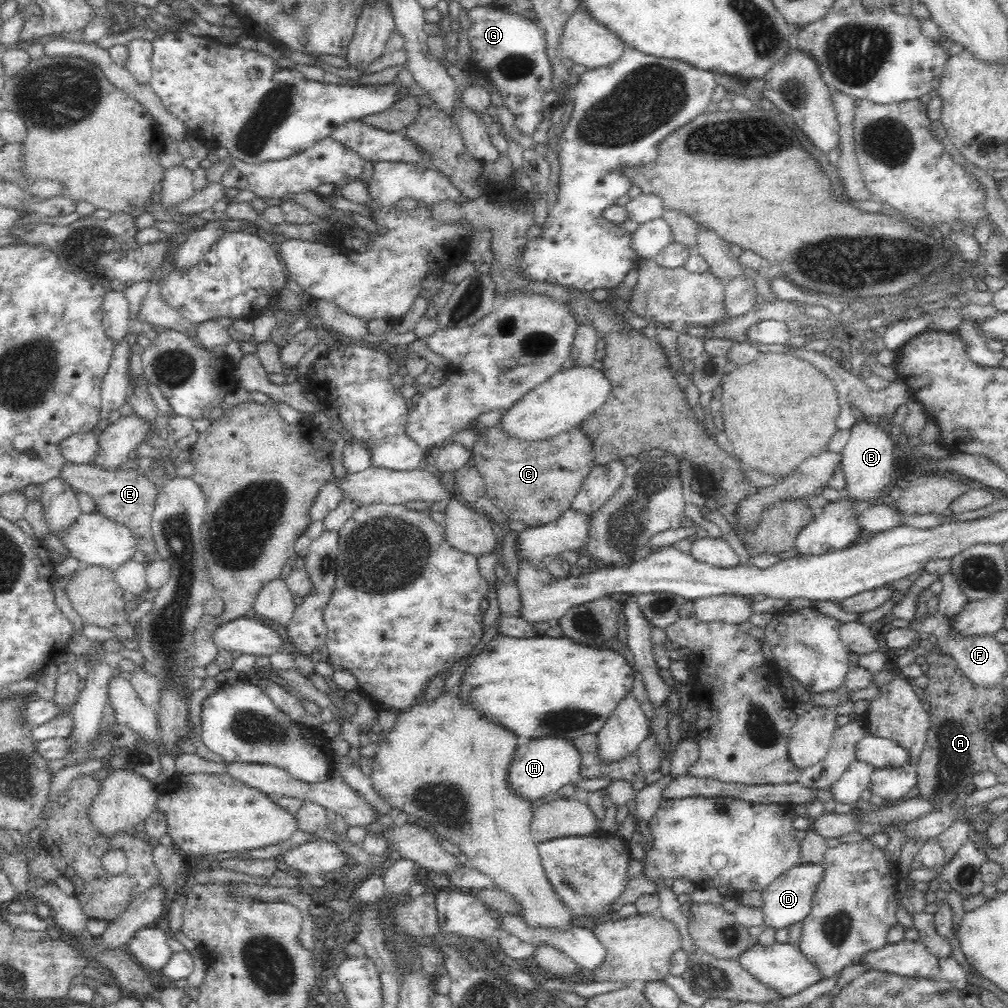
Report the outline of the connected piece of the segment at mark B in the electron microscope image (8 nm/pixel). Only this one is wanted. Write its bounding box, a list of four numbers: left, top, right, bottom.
[842,415,896,503]

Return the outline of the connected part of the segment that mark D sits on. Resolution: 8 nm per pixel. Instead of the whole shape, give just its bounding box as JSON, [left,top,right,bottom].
[762,864,822,931]

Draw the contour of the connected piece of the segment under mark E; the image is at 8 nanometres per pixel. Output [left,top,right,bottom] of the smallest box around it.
[61,463,160,564]

